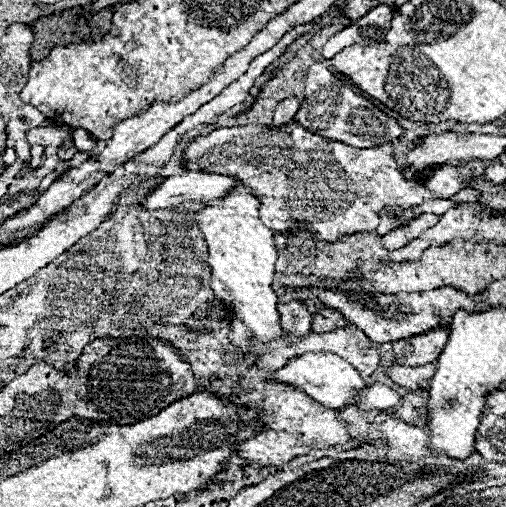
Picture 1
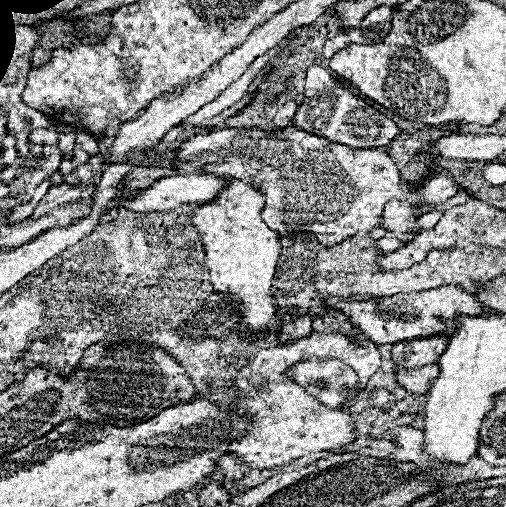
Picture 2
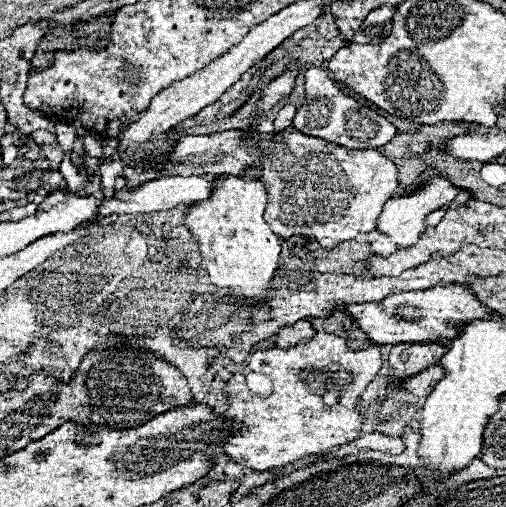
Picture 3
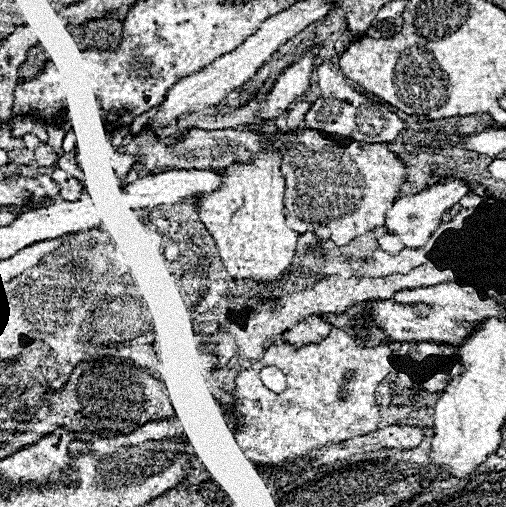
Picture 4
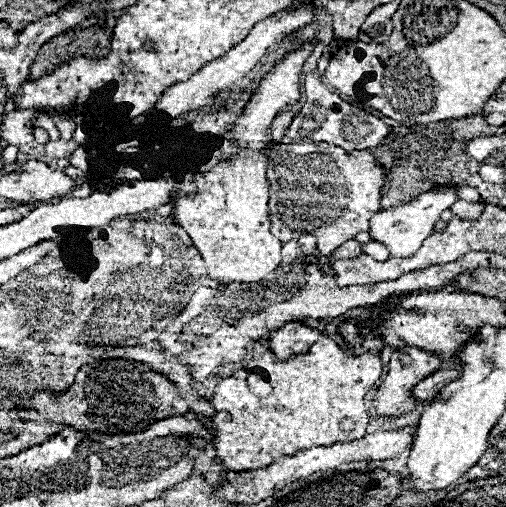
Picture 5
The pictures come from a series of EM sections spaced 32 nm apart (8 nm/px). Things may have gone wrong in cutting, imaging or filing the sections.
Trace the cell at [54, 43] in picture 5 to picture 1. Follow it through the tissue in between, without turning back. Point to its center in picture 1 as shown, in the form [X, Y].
[67, 27]

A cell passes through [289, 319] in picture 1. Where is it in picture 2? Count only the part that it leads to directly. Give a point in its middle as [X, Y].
[292, 332]

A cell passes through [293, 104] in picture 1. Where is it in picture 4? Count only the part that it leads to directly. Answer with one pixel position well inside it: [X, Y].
[299, 112]

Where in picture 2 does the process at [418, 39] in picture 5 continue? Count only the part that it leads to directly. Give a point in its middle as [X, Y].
[451, 58]

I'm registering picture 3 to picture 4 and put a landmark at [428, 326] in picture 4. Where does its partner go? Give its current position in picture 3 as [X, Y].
[420, 330]

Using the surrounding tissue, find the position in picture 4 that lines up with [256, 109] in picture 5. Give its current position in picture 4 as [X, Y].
[270, 102]

